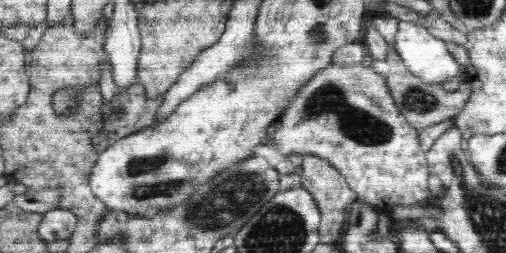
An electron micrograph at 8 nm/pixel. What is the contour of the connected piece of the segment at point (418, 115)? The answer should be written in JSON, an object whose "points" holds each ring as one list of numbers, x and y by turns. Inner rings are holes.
{"points":[[386,42,381,60,388,64,388,71,384,74,383,80,385,80,390,96,394,99,394,104,407,122,419,130,434,126,434,124,454,120,466,108,466,104,468,104,470,96,472,96,472,85,466,79,462,80,458,89,453,92,446,91,440,86,430,86,415,80,413,76,406,72,404,63,392,43]]}

